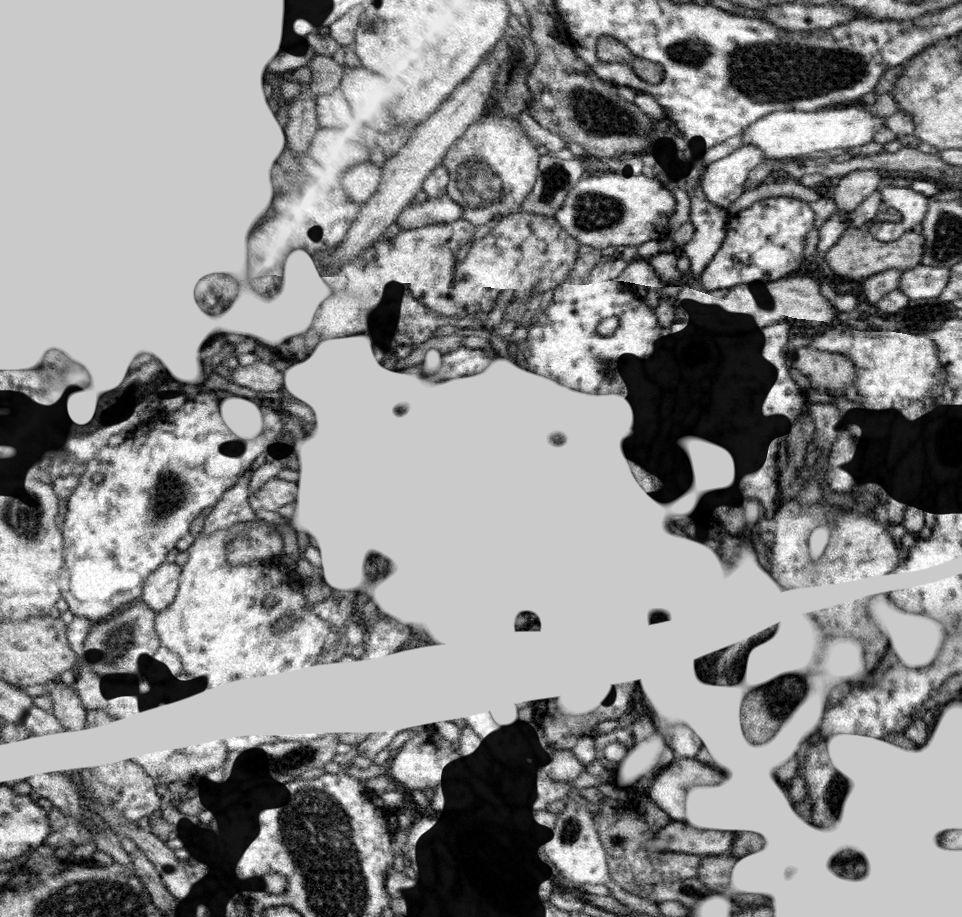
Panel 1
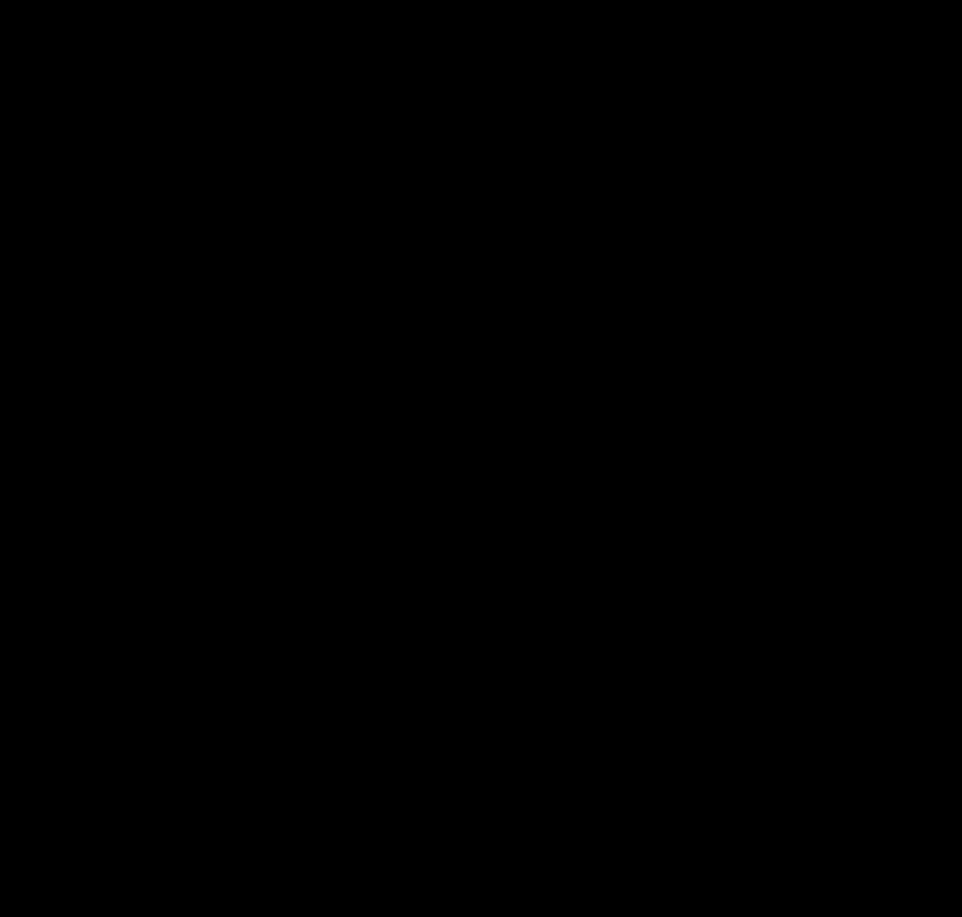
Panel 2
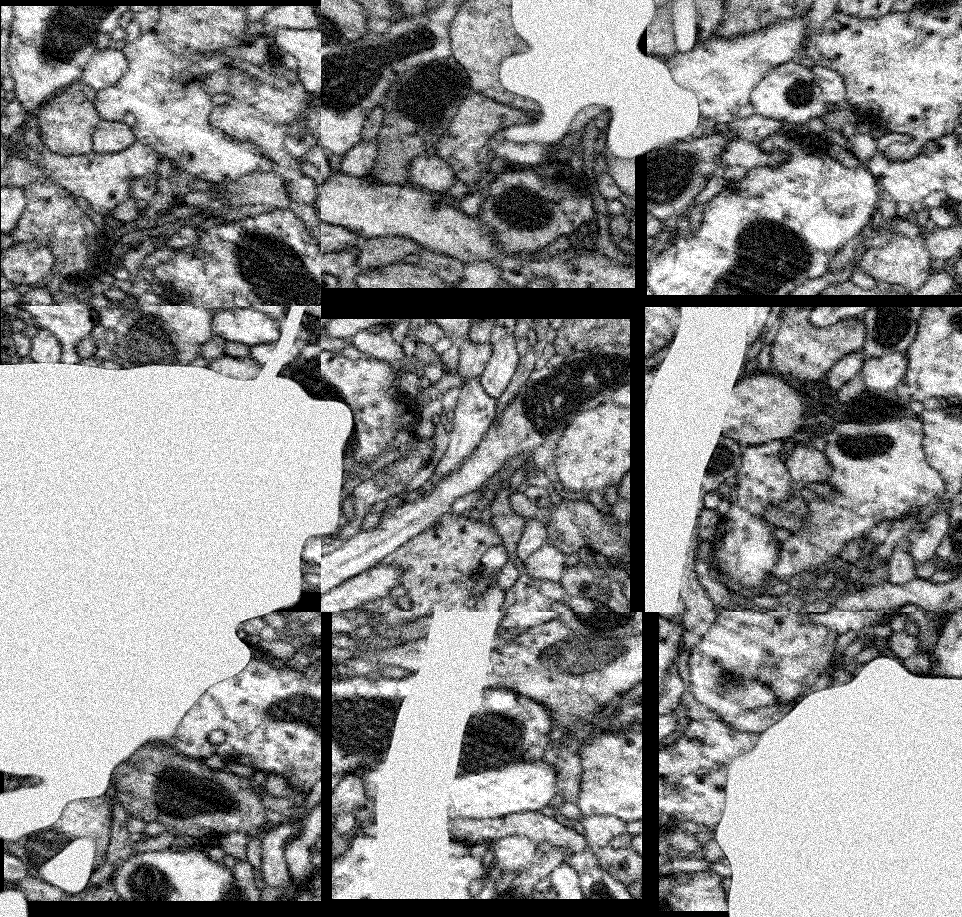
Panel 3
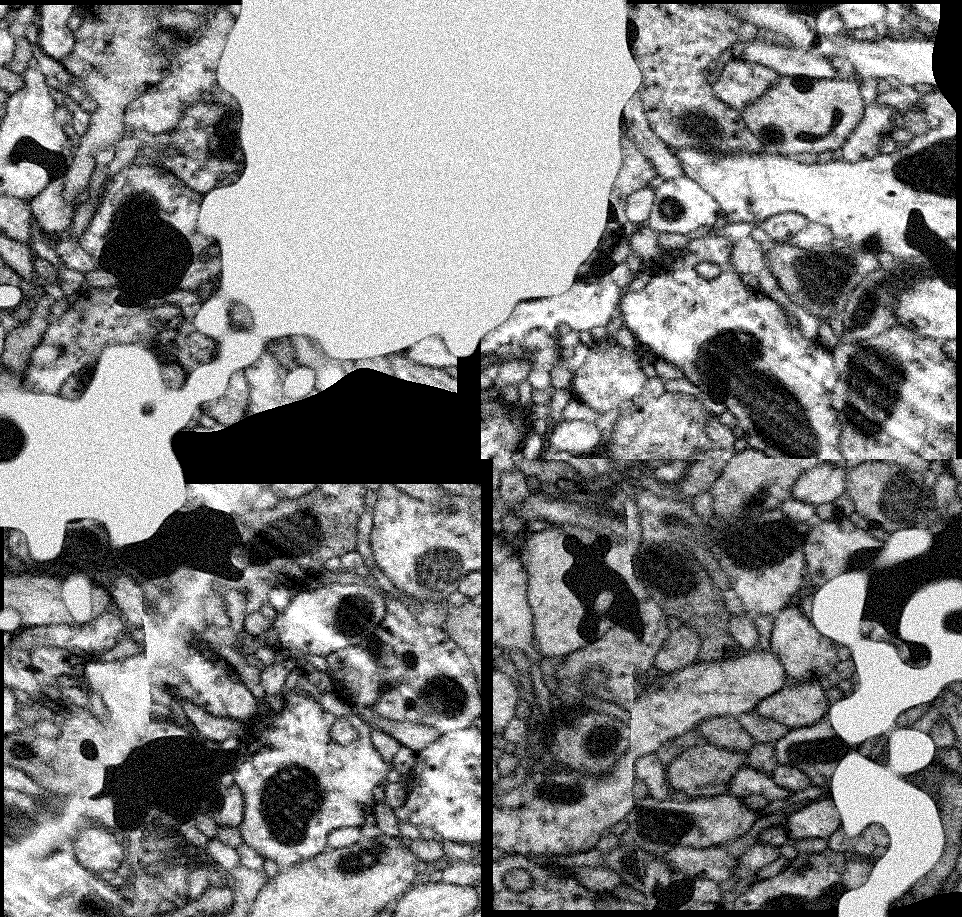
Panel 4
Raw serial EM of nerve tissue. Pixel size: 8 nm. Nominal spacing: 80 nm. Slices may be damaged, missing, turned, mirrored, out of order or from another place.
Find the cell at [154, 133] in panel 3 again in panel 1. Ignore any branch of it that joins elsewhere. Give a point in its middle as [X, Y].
[216, 621]

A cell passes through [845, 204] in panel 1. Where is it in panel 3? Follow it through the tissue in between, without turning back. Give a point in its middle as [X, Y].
[514, 853]

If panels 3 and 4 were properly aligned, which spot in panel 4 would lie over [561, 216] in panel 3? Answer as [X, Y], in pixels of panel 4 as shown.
[566, 751]

